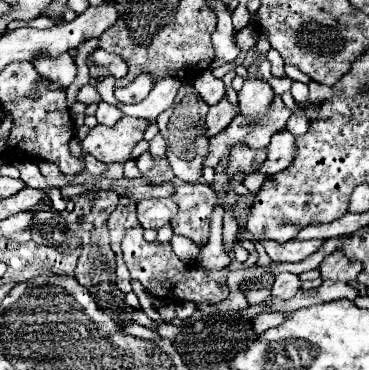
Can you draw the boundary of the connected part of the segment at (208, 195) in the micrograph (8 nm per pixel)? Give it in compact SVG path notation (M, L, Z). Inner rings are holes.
M182 184L172 200L178 206L178 214L172 218L174 234L190 238L196 246L208 242L210 214L214 210L216 194L208 184Z

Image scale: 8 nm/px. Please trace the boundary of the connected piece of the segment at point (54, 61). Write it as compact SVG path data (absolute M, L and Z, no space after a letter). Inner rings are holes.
M64 52L64 56L40 56L32 64L40 76L58 82L64 88L68 88L76 80L76 64L68 52Z

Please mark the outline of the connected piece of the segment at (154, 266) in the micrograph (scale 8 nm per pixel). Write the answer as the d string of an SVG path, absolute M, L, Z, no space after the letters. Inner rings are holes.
M136 226L126 230L126 236L122 238L122 254L124 254L124 262L128 266L128 272L132 278L140 280L142 286L156 298L164 298L170 302L222 302L228 298L228 286L226 286L226 278L228 278L228 270L220 270L220 272L206 272L202 270L196 262L182 262L174 252L172 246L166 242L146 242L142 236L144 228Z

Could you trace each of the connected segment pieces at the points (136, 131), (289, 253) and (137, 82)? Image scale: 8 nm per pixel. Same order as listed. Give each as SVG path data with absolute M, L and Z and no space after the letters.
M124 116L114 126L94 126L88 136L80 142L82 154L92 154L98 162L126 162L132 148L142 140L146 120Z
M260 240L260 244L274 262L300 262L310 254L314 254L316 248L322 248L324 240L288 240L284 244L276 244L272 240Z
M140 74L136 76L128 86L124 88L116 88L114 90L114 96L118 102L124 102L124 104L134 104L134 102L142 102L150 90L154 88L154 78L148 76L148 74Z

